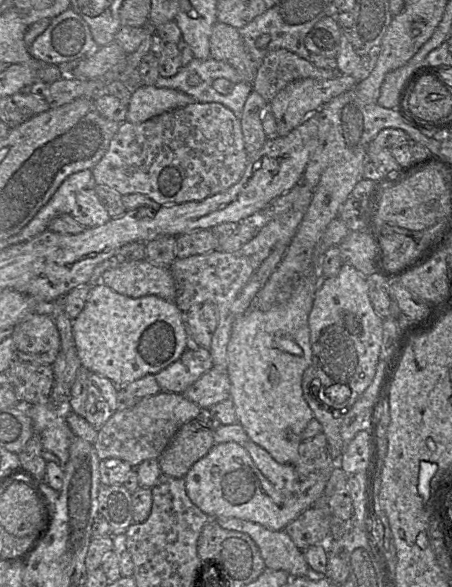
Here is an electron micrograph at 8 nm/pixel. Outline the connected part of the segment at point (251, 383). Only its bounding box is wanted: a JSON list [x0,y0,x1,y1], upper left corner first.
[226,217,349,464]

